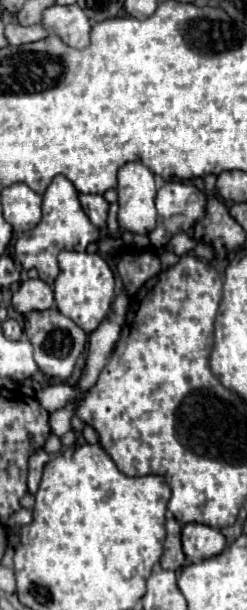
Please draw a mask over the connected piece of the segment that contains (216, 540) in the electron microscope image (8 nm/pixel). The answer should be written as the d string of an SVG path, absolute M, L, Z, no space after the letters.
M186 524L182 528L182 548L192 562L218 556L224 546L226 538L218 528L206 524Z

